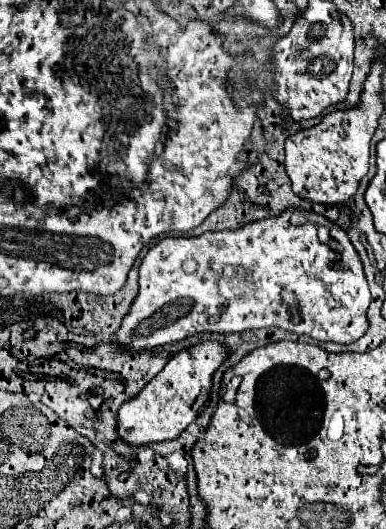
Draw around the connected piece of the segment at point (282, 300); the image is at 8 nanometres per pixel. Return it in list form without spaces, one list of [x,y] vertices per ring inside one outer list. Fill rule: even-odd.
[[[292,211],[276,219],[248,223],[236,231],[204,233],[200,237],[168,237],[156,243],[140,265],[140,293],[132,303],[116,341],[124,341],[124,349],[152,349],[192,337],[194,333],[232,333],[260,327],[282,327],[292,333],[304,333],[318,341],[352,343],[368,329],[366,311],[370,291],[362,271],[360,257],[348,235],[326,219],[330,237],[338,243],[338,251],[322,245],[314,225],[292,225]]]

